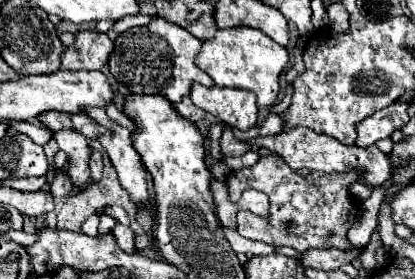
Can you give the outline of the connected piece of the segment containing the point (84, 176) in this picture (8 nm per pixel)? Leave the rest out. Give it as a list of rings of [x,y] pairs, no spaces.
[[[66,129],[54,133],[54,139],[60,145],[60,149],[68,155],[68,165],[70,165],[68,173],[70,173],[72,183],[74,185],[88,183],[90,179],[88,161],[92,153],[92,149],[88,147],[88,139],[78,131],[66,131]]]

